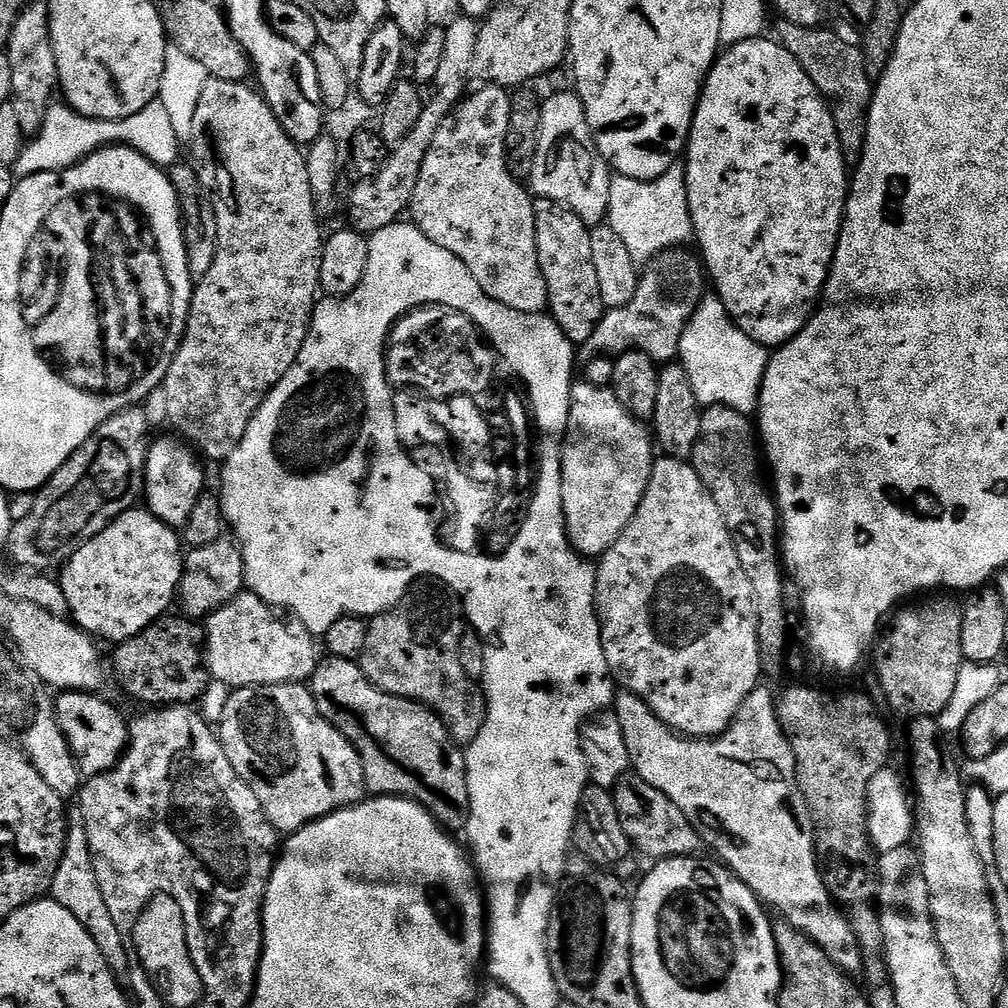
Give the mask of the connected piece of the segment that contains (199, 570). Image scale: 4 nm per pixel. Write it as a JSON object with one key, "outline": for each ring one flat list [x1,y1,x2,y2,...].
{"outline":[[221,538,203,544,200,548,192,548,184,557,184,573,180,579,180,591,178,593,178,604,185,608,183,611,192,618,207,618,217,612,222,606,226,606,235,596,245,591,244,583,244,559,240,549,232,538]]}

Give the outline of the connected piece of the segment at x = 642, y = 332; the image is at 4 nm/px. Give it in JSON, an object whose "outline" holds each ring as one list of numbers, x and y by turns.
{"outline":[[673,250,657,256,643,269,634,298,626,306,605,311,598,330,587,342,586,351,589,352,589,357,615,358,623,352,641,352,651,360,655,360,660,366,671,364,679,357,680,343,686,326,706,295,706,289,704,289,704,284,706,288,706,269,701,257,696,254,691,256,690,253,684,251,688,250]]}

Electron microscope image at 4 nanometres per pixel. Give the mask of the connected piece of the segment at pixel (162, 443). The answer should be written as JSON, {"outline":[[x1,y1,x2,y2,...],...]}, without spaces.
{"outline":[[175,435,164,436,160,441,153,443,148,450,148,461,144,467,144,490,143,499,149,512,153,512,162,522,166,522,170,527,177,530,183,529,190,518,190,510,198,502,198,498,205,495,204,488,204,468,201,457,183,439]]}

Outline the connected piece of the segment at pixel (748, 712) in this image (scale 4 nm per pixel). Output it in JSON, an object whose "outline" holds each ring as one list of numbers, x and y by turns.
{"outline":[[765,686,756,687,742,702,738,714,732,720,732,725,721,735,711,738,681,736,679,732,674,731,670,726,666,726,666,722,662,722,662,718,658,718,658,714,654,714,654,710,650,710,650,706,646,706,646,702,642,698,638,698,632,692,623,690,617,691,614,696,614,711,619,724,622,726,622,735,626,738,626,750,630,750,630,768,635,775,640,776,646,782,650,782,650,786,654,786,654,790,662,790,662,794,666,794,666,798,670,798,670,802,674,802,674,806,678,806,678,810,682,810,686,814,686,818,696,827,696,833,700,835,701,841,703,841,707,847,709,844,709,846,717,852,713,853,739,876,740,881,742,881,761,902,767,905,769,909,777,908,777,910,784,915,781,917,783,917,787,923,793,924,799,932,805,932,806,935,828,955,836,966,847,975,856,978,863,973,864,955,858,946,858,938,854,938,854,930,850,926,847,916,844,915,840,905,832,899,832,894,824,881,824,874,820,867,820,862,816,858,816,829,812,822,810,810,806,806,806,798,800,789,800,783,796,781,796,759,794,758,794,750,782,730,780,719,776,713,777,697,774,695,774,692,772,696,771,690,764,687]]}

